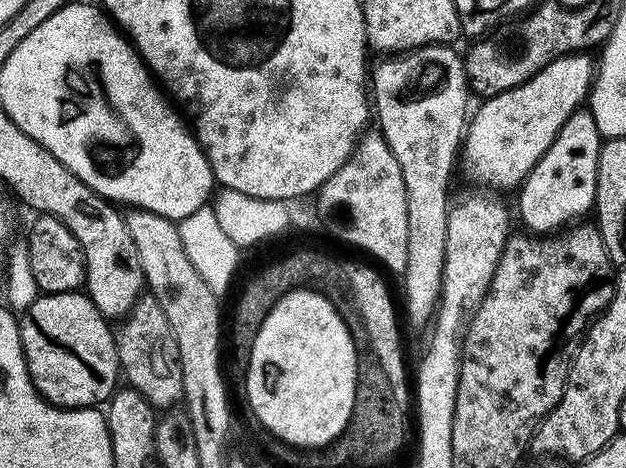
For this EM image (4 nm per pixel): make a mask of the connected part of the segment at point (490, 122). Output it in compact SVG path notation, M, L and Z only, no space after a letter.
M588 53L568 54L543 68L531 80L519 84L502 94L486 97L485 102L477 110L477 115L468 119L465 128L465 137L459 151L460 161L465 162L465 170L478 182L478 187L488 188L493 192L509 190L524 182L525 178L535 168L535 164L551 148L555 136L559 136L559 128L575 111L582 109L583 103L588 99L589 91L595 77L594 59L589 59Z

